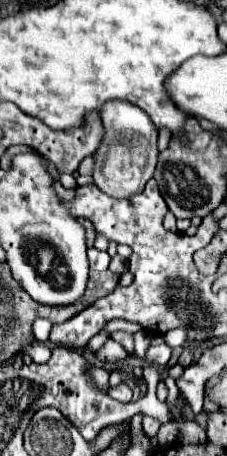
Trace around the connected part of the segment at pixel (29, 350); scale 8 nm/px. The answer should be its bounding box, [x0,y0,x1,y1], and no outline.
[22,340,50,364]

